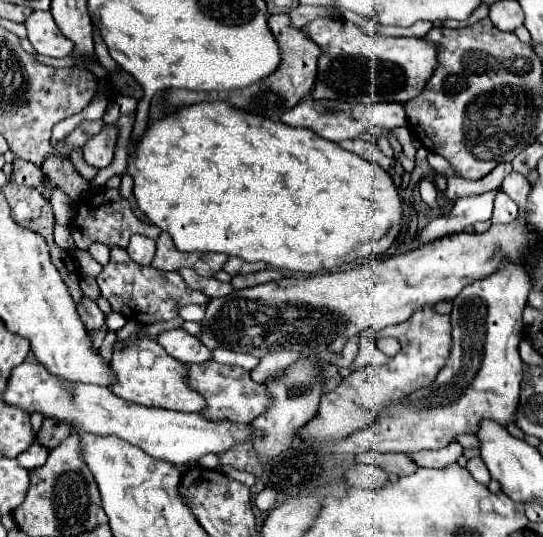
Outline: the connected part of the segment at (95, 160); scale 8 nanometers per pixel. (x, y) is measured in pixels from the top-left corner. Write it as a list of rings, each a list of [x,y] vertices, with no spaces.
[[[105,123],[103,129],[83,145],[85,161],[97,169],[107,167],[113,161],[117,137],[119,137],[119,127],[115,123]]]

